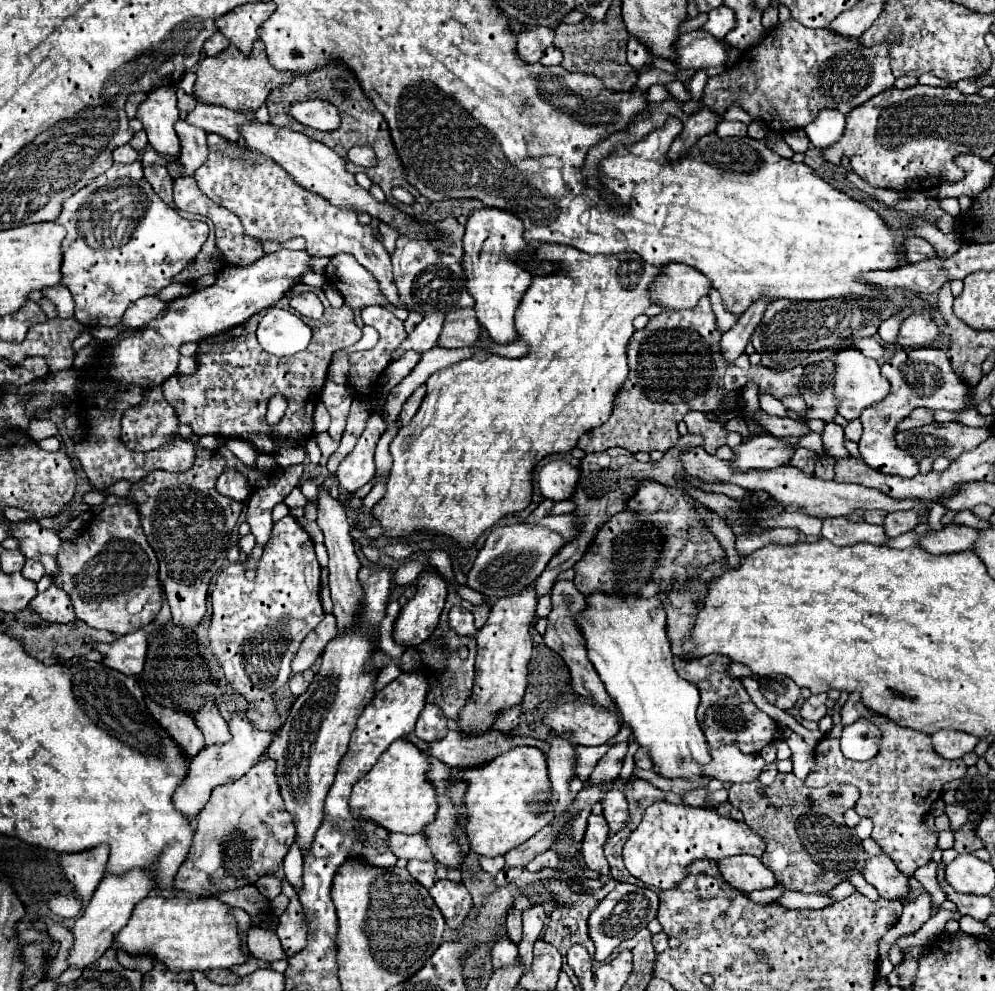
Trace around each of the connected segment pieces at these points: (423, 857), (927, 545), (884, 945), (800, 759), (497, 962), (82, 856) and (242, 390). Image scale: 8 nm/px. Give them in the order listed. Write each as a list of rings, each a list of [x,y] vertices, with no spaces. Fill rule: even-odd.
[[[390,833],[392,837],[388,837],[388,847],[392,849],[392,853],[396,857],[404,857],[404,859],[420,859],[420,861],[430,861],[432,851],[426,845],[426,839],[422,833],[416,835],[404,835],[404,833]]]
[[[946,525],[940,531],[930,531],[920,537],[918,545],[934,555],[944,553],[960,553],[972,549],[974,541],[978,539],[978,531],[964,525]]]
[[[924,893],[914,901],[904,901],[904,911],[900,921],[882,937],[880,955],[886,955],[890,945],[904,935],[914,935],[930,919],[930,895]]]
[[[792,733],[788,739],[786,739],[788,747],[792,749],[792,763],[794,763],[794,775],[798,779],[806,779],[808,773],[810,773],[810,765],[814,763],[814,749],[808,747],[804,743],[804,739],[796,733]]]
[[[508,935],[496,937],[496,943],[492,947],[492,965],[494,969],[500,969],[504,965],[512,965],[518,957],[518,947],[508,941]]]
[[[108,845],[88,849],[84,853],[68,853],[60,857],[66,879],[74,885],[78,897],[92,897],[98,883],[104,879],[104,865],[108,863]]]
[[[298,283],[288,295],[298,295],[298,291],[314,291],[324,303],[323,316],[319,320],[308,321],[312,328],[310,347],[292,357],[274,357],[266,353],[256,341],[256,327],[264,311],[244,325],[200,341],[196,353],[198,371],[194,375],[174,375],[162,385],[164,397],[174,407],[182,425],[188,425],[196,435],[244,439],[260,453],[274,453],[278,449],[276,441],[268,435],[270,431],[290,439],[292,443],[304,443],[310,439],[314,425],[312,415],[326,381],[330,359],[334,351],[354,345],[362,337],[362,329],[354,321],[354,311],[348,309],[348,305],[334,309],[322,289]],[[274,393],[288,397],[288,411],[276,427],[270,427],[266,423],[266,405]]]

